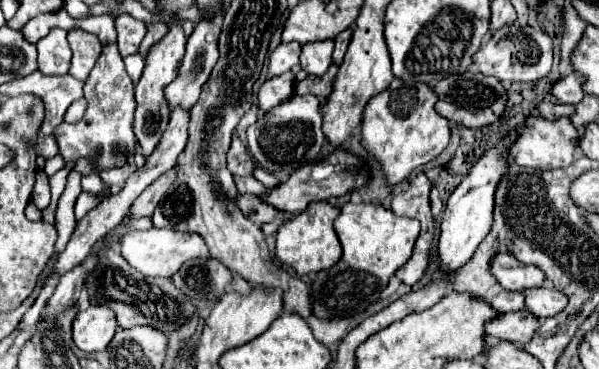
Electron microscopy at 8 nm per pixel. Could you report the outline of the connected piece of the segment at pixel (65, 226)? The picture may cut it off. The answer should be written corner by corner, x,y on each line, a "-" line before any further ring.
72,170
68,174
68,184
66,184
66,190
62,192
60,196
60,202
58,202
58,208
56,208
56,230
58,230
58,240
56,240
56,248
54,248
54,254
50,258
50,262
54,262
54,258
58,254
62,254
62,250
66,248
66,242
70,240
70,234
74,232
74,226
76,226
76,220
74,220
74,202
78,198
78,194
82,192
80,188
80,174
76,170

